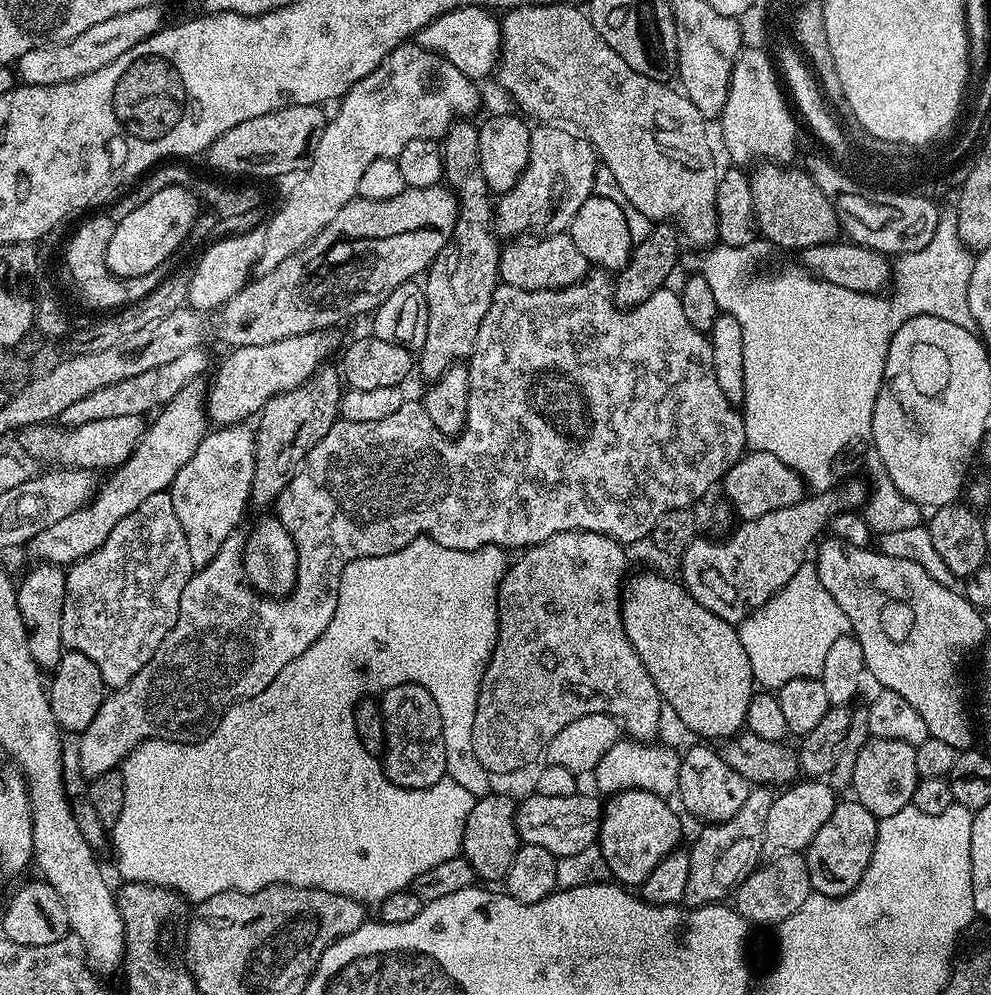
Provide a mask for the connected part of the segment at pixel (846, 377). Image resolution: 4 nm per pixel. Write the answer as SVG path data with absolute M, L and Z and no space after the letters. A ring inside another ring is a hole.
M941 215L936 224L934 238L926 247L917 252L906 252L897 255L894 260L894 287L891 289L892 297L888 294L873 294L871 292L855 292L854 290L842 290L842 286L834 286L830 282L820 279L819 276L809 274L807 271L800 272L772 272L769 276L752 276L752 267L770 251L767 240L758 238L741 248L726 246L717 243L715 247L700 260L699 273L707 278L712 288L716 289L718 306L729 316L738 318L742 326L742 370L744 371L744 402L742 415L744 429L748 439L747 447L754 452L763 452L766 448L778 448L780 454L784 454L786 465L803 477L805 485L815 493L825 492L833 487L836 478L832 476L834 460L850 445L862 440L867 441L872 435L872 415L874 414L874 402L878 398L878 390L882 386L884 367L886 366L886 354L890 350L890 342L894 334L904 323L915 316L937 316L946 318L946 322L954 322L954 326L975 329L974 314L970 314L970 302L968 301L968 286L972 273L973 253L964 247L960 236L956 232L956 221L951 215Z

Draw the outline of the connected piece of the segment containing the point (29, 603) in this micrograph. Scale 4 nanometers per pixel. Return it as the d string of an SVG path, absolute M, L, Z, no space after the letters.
M33 563L33 568L18 580L16 601L26 626L30 658L41 670L55 670L66 649L62 642L62 606L66 602L66 572L59 564Z

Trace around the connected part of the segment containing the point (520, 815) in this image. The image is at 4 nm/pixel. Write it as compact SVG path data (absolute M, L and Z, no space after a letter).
M529 794L524 801L521 799L516 810L516 829L521 841L530 846L542 846L542 850L550 850L550 854L558 858L578 854L578 850L586 850L586 846L596 844L600 834L602 804L595 800L595 795L592 796L577 794L570 798L546 798Z

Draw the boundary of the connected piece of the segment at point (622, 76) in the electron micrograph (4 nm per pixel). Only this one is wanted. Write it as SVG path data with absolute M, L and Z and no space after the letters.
M546 2L542 6L507 9L500 20L500 59L494 76L512 95L521 113L532 111L537 121L550 122L552 112L554 122L570 125L583 133L595 148L603 167L618 178L618 186L628 208L646 214L646 218L654 222L675 222L687 243L688 240L692 244L708 244L704 246L717 243L718 167L708 145L705 117L700 115L683 91L668 88L672 86L663 80L646 78L646 74L630 70L618 53L610 50L598 30L594 30L583 7Z

